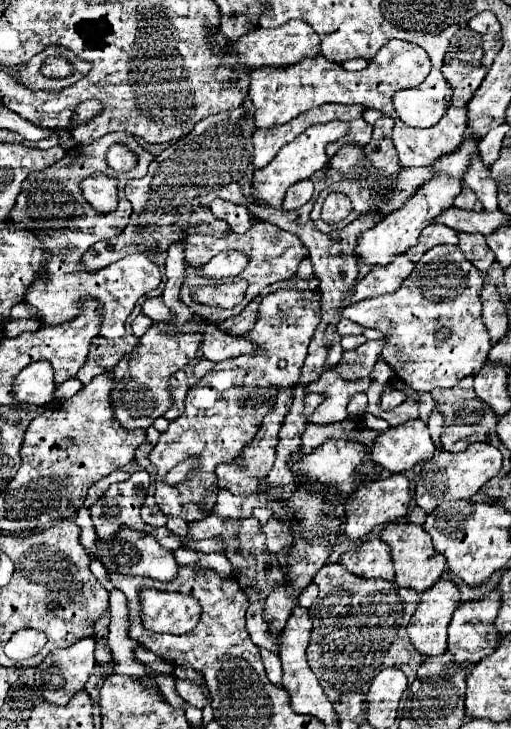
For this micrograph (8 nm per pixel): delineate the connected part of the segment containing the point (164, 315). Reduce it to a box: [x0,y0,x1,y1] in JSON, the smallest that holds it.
[142,297,172,321]

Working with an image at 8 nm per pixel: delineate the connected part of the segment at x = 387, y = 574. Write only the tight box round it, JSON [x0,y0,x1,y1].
[338,537,394,581]

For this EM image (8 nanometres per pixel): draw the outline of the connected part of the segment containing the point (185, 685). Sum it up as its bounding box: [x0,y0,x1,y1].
[176,679,206,709]

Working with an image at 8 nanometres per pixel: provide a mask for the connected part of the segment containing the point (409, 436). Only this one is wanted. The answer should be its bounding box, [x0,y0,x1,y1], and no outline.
[370,419,436,473]

